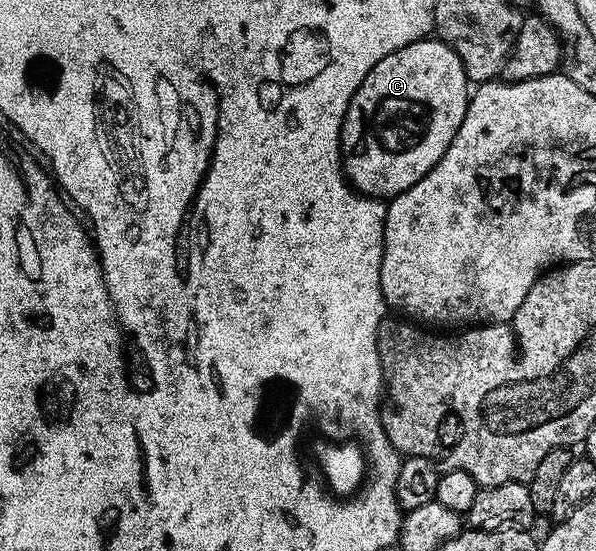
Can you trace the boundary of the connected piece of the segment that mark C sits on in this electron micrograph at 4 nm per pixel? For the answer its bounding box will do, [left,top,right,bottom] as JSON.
[340,38,470,198]

